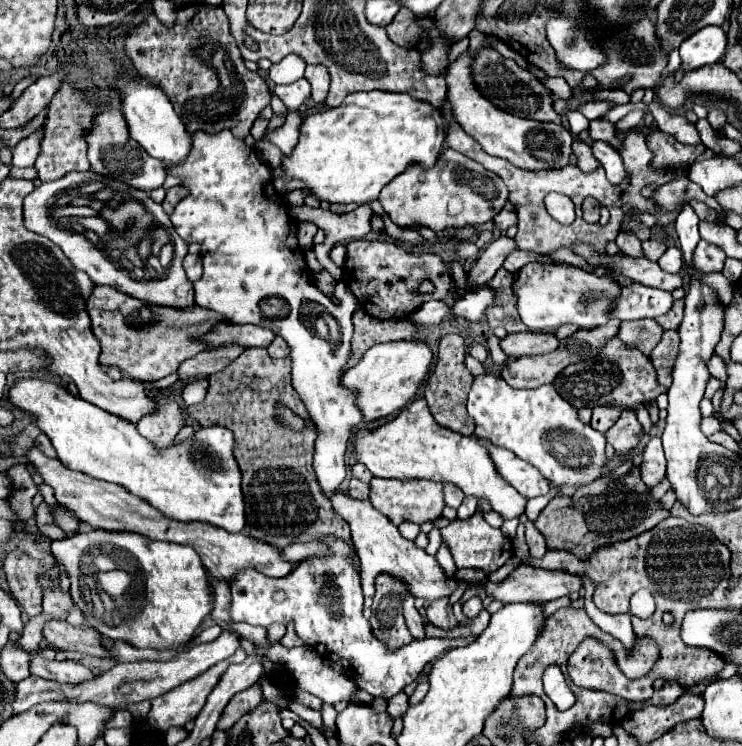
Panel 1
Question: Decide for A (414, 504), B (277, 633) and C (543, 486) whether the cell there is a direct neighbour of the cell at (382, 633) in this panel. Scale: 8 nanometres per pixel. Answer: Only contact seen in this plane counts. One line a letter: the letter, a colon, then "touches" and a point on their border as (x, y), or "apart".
A: apart
B: apart
C: apart

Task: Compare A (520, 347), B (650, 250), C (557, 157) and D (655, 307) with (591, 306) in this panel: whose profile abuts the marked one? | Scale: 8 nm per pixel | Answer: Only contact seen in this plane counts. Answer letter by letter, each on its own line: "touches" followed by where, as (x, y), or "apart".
A: touches (541, 331)
B: apart
C: apart
D: touches (613, 301)

